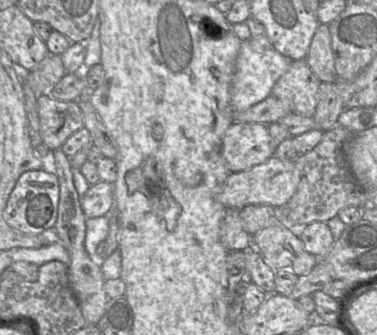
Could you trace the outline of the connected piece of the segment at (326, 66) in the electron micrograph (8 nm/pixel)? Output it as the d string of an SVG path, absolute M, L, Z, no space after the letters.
M319 24L305 60L321 82L335 83L338 80L328 24Z

